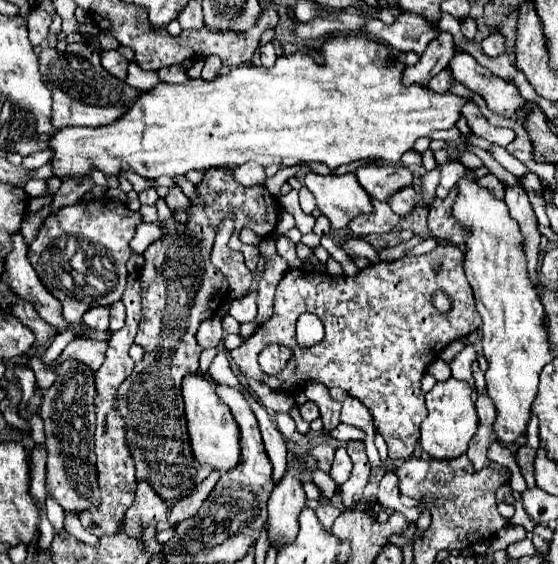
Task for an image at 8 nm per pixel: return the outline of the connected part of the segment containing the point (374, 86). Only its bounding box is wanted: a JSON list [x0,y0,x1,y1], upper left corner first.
[49,35,471,179]

